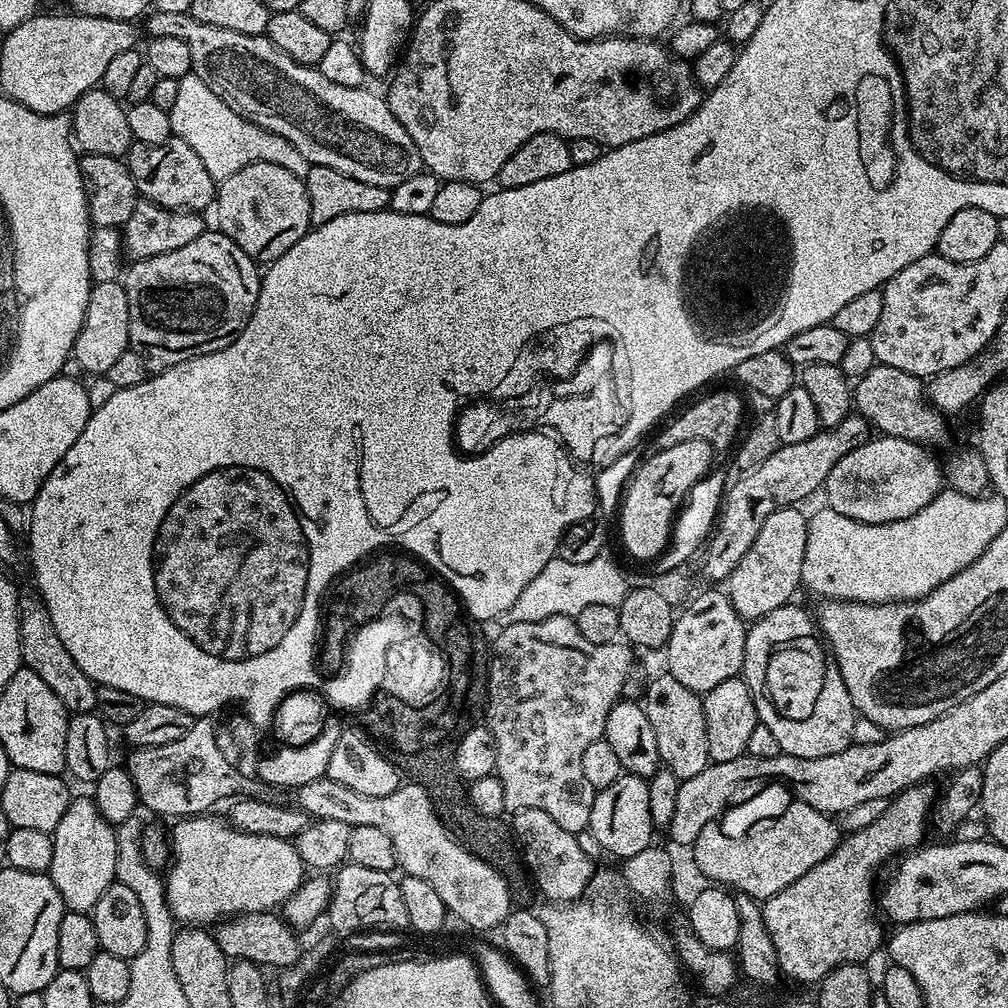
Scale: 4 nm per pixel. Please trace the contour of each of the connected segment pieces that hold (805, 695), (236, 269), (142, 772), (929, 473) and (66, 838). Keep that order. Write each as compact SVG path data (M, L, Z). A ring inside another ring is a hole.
M789 602L783 604L778 610L770 610L770 614L755 621L747 629L744 638L742 675L746 686L758 684L755 694L754 688L750 688L750 694L758 696L758 698L754 698L756 719L774 733L774 738L778 738L778 746L783 755L797 756L798 758L826 758L826 754L838 754L853 743L852 735L858 719L854 702L850 702L850 690L846 690L846 682L840 671L828 670L826 662L822 662L818 658L818 662L814 662L818 666L818 672L816 672L816 666L784 668L784 678L776 678L776 682L772 682L770 694L764 692L764 686L762 686L766 656L768 656L772 644L784 640L784 634L780 634L780 632L788 632L788 636L790 636L790 630L788 628L784 630L784 626L780 622L802 620L805 614L806 620L814 619L813 613L807 607L798 606L796 602ZM802 670L810 670L810 672L804 672L808 676L802 676L804 692L802 692L802 700L800 700L800 684L796 688L796 680L800 682Z
M206 230L198 238L194 238L194 242L190 242L187 246L181 246L178 250L170 250L166 254L158 254L151 256L145 260L137 260L127 265L126 271L122 276L122 283L126 290L126 302L130 302L130 338L128 339L129 349L137 352L139 356L146 362L146 366L153 373L159 374L166 368L173 368L176 364L186 362L195 356L202 354L210 354L222 350L226 346L230 346L236 341L236 336L246 326L246 322L250 322L250 318L254 314L254 306L258 302L258 294L260 293L260 281L262 272L257 261L254 261L243 252L237 244L235 244L225 232L219 230Z
M208 716L197 717L185 737L178 738L176 742L164 743L161 748L132 748L129 751L124 767L132 779L137 799L143 807L145 805L154 812L168 814L171 818L186 818L209 811L210 806L224 798L268 801L275 797L276 792L271 785L262 783L259 777L244 776L222 755L216 740L218 730L217 727L214 728L211 720L213 719Z
M880 434L868 439L862 446L850 450L850 454L846 454L846 458L839 460L834 470L830 470L822 489L823 495L828 495L827 507L863 524L889 524L918 514L920 508L925 508L939 494L946 480L941 461L939 464L928 452L931 451L925 445L915 444L906 438Z
M69 799L62 822L50 833L54 858L50 875L69 912L91 913L98 898L115 881L116 829L98 810L95 799Z

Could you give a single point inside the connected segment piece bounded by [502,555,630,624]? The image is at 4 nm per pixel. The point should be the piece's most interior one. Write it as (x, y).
(562, 588)

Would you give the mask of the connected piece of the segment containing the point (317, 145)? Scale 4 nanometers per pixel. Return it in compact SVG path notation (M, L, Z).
M153 11L147 20L149 37L169 36L182 38L182 42L186 42L192 72L204 77L206 86L210 86L210 90L214 90L214 94L218 94L226 106L230 106L238 115L245 116L251 124L289 140L300 149L309 165L330 166L342 174L350 174L350 178L358 178L358 182L370 182L389 190L424 168L418 146L414 146L414 138L410 138L410 134L406 134L406 126L394 118L387 99L381 93L379 96L371 92L371 87L338 86L338 82L330 82L330 78L323 76L319 67L299 64L290 59L281 48L274 46L267 35L238 34L238 30L210 26L206 22L198 22L191 12L166 14Z

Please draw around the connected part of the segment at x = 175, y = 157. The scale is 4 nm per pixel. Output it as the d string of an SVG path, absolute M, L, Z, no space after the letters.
M175 138L162 142L158 146L146 146L134 142L128 147L126 163L139 195L143 199L149 200L151 204L161 204L163 208L199 213L203 213L204 208L213 207L218 187L217 181L213 180L211 174L206 170L206 166L202 166L202 158L198 158L198 154L194 154L194 150L190 150L190 146L186 146L186 142Z

